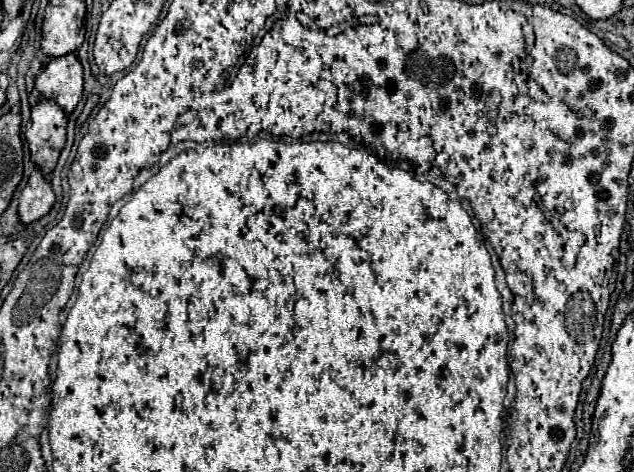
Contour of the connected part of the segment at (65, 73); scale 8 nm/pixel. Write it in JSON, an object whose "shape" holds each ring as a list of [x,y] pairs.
{"shape":[[[74,53],[50,59],[48,67],[36,77],[36,89],[44,99],[50,99],[62,107],[64,113],[72,113],[82,97],[82,65]]]}

